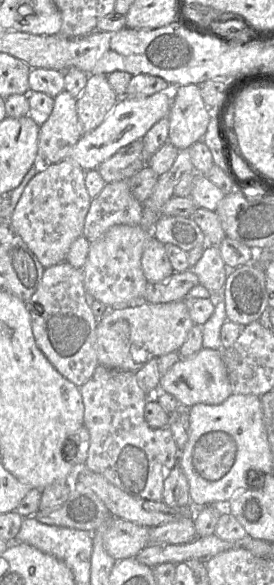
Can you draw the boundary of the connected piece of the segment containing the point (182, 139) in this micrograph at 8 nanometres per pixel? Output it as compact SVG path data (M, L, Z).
M199 85L172 88L173 102L168 114L168 142L178 150L201 141L210 122L210 109L204 103Z

